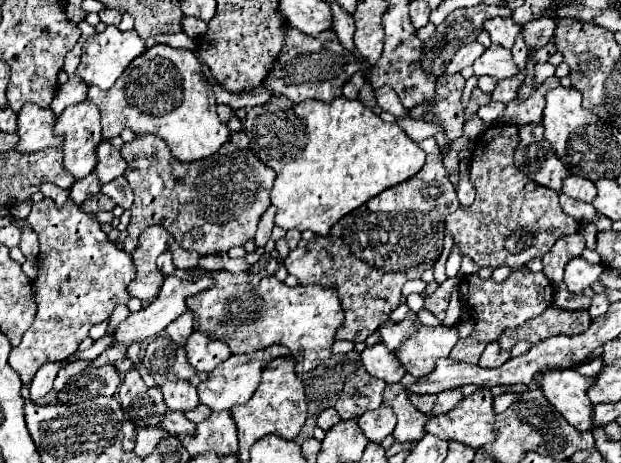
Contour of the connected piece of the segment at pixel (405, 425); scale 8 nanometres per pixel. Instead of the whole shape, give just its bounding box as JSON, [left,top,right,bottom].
[383,384,431,442]

